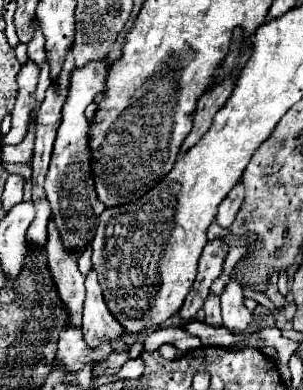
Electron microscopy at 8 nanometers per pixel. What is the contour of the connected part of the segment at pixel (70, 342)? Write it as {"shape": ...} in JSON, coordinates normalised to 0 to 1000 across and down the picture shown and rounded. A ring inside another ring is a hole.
{"shape":[[[215,838],[195,859],[195,895],[188,895],[188,931],[215,936],[215,951],[261,951],[294,926],[347,926],[366,905],[360,879],[333,879],[333,890],[300,895],[274,859],[267,838]]]}

